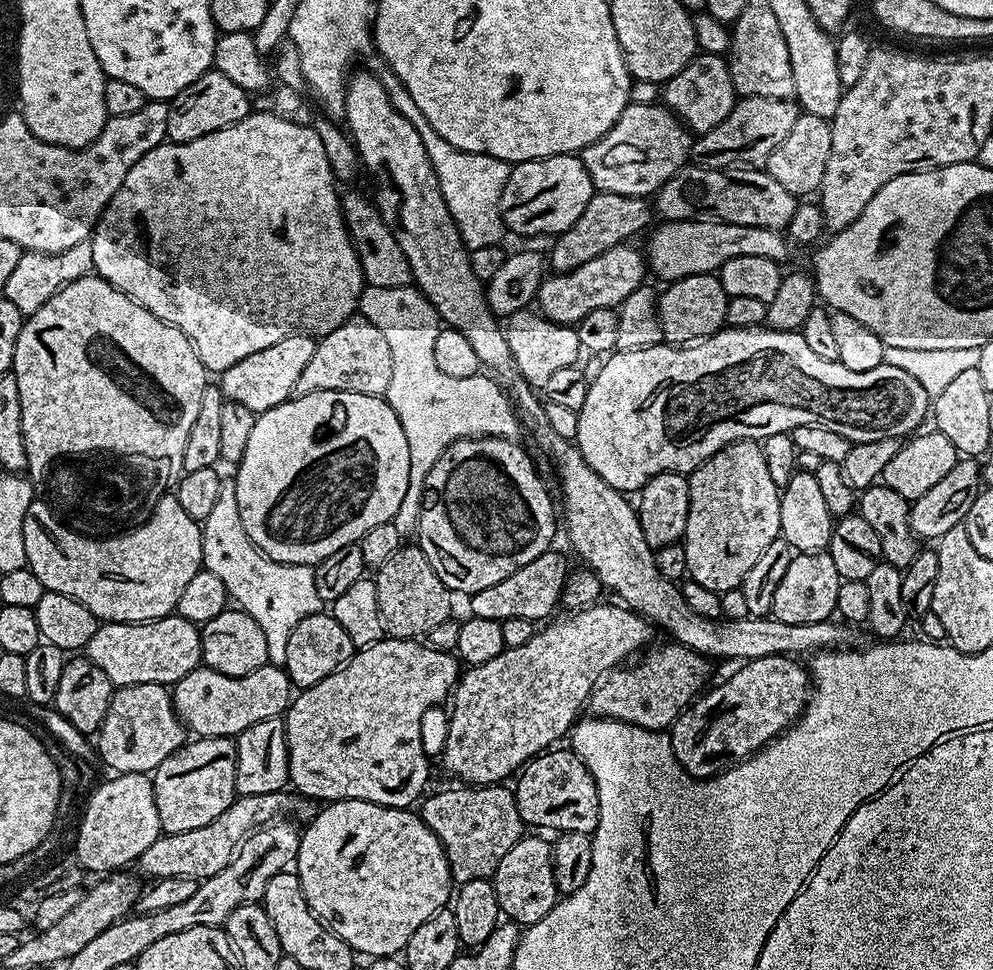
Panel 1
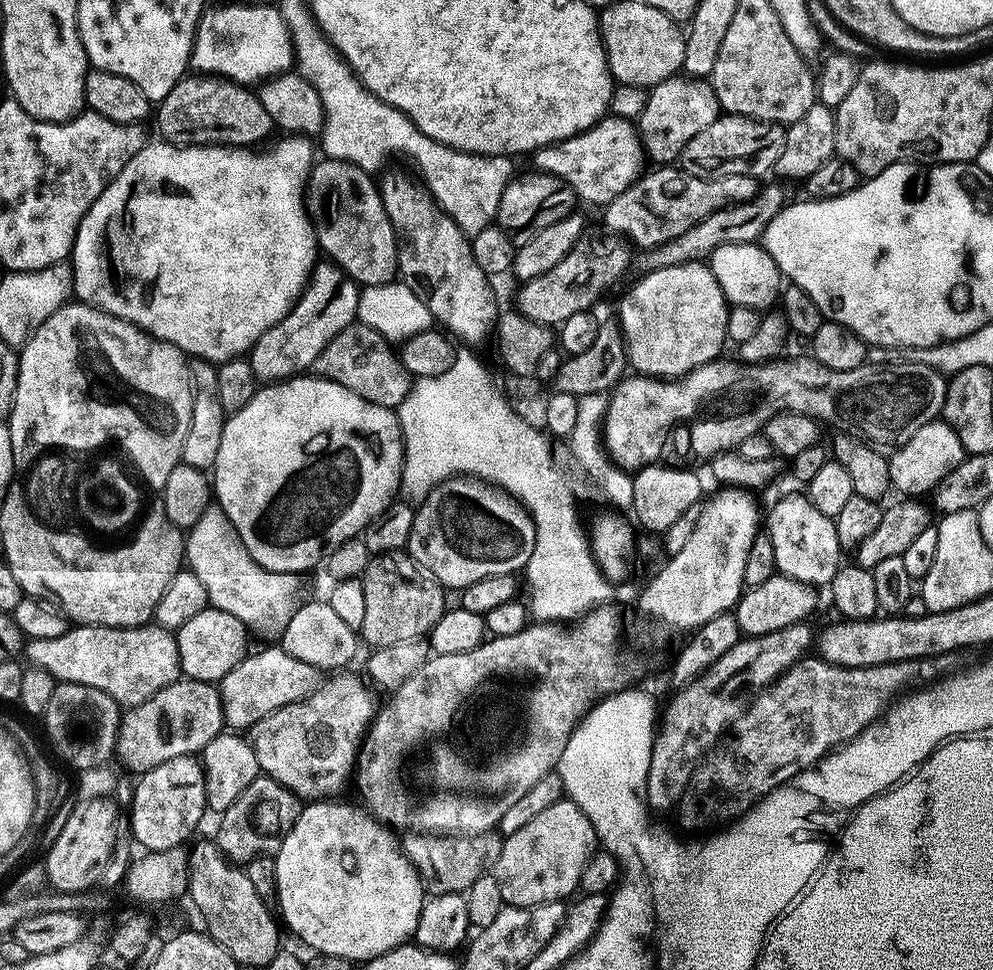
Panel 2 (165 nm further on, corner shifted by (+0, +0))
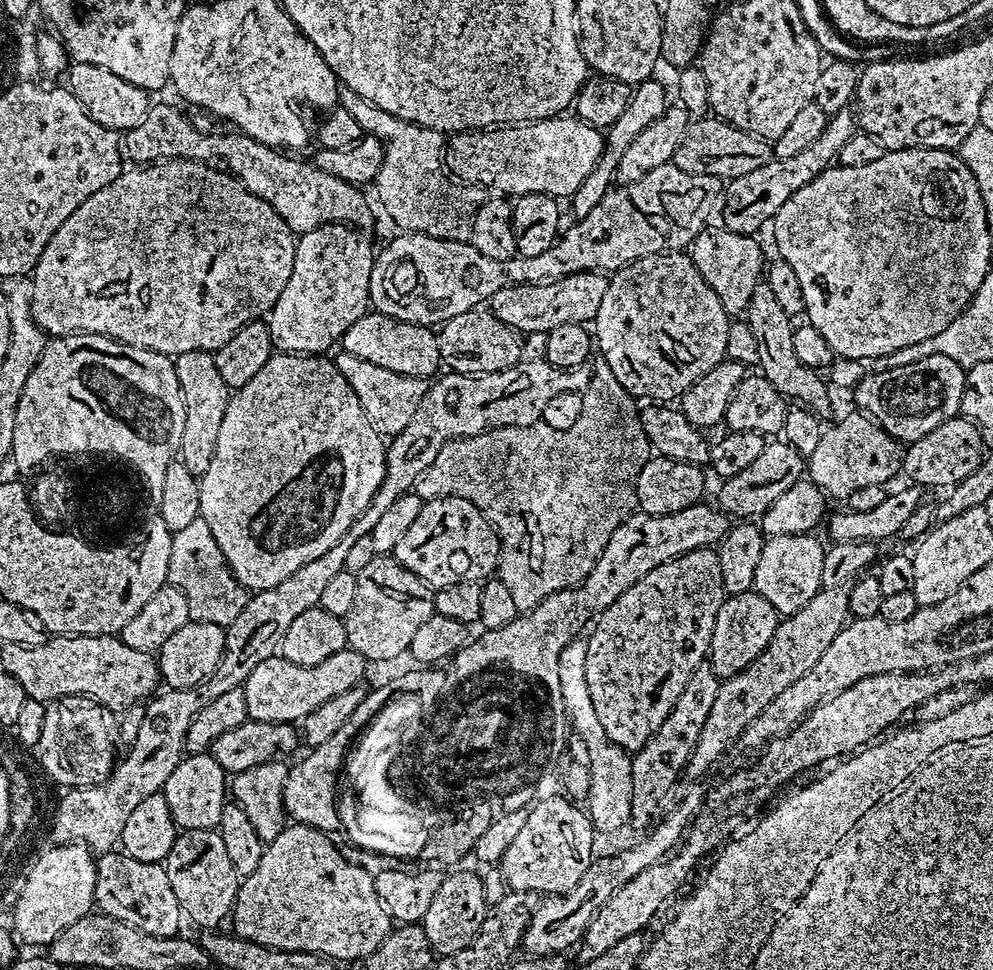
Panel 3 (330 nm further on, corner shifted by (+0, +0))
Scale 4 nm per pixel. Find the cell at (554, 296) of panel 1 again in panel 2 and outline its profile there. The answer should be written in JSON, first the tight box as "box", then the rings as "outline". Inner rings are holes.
{"box":[644,184,786,269],"outline":[[[776,184],[764,185],[757,191],[753,199],[745,203],[730,204],[714,214],[707,215],[700,223],[680,234],[678,238],[672,238],[670,242],[659,244],[658,247],[645,251],[644,265],[647,269],[664,269],[666,266],[684,265],[699,263],[709,259],[716,247],[723,244],[754,244],[761,239],[766,226],[777,214],[786,207],[785,185]]]}

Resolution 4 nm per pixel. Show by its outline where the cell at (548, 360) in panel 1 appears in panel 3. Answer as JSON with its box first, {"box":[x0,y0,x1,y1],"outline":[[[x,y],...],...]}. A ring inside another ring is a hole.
{"box":[442,314,525,377],"outline":[[[468,314],[457,319],[447,329],[444,340],[442,336],[442,360],[445,365],[453,368],[453,373],[461,377],[466,376],[493,376],[506,374],[510,370],[523,364],[522,348],[525,333],[514,330],[510,326],[502,326],[490,314]]]}

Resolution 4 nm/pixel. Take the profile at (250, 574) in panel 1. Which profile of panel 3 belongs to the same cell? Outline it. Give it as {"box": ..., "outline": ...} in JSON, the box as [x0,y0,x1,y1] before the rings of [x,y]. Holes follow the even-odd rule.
{"box":[166,516,254,626],"outline":[[[200,516],[184,529],[172,533],[166,570],[171,584],[179,584],[186,589],[191,615],[210,618],[210,622],[225,626],[234,622],[235,616],[249,604],[254,591],[254,586],[234,570],[226,552],[214,538],[214,532]]]}

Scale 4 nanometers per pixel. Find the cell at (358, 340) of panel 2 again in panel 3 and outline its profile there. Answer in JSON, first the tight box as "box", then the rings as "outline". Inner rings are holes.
{"box":[330,350,422,434],"outline":[[[346,350],[337,351],[331,357],[330,367],[334,376],[342,382],[342,388],[350,394],[354,406],[358,406],[362,418],[366,418],[368,425],[377,434],[403,432],[416,416],[417,410],[420,409],[422,388],[412,380],[382,374],[382,370],[374,370],[374,366],[366,366],[366,362],[358,362],[358,358],[354,358]]]}

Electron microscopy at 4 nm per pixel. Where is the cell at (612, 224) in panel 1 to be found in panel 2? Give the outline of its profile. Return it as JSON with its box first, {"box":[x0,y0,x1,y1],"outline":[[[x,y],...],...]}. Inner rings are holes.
{"box":[515,230,634,326],"outline":[[[599,230],[593,236],[584,234],[556,266],[541,276],[523,281],[516,292],[515,311],[521,312],[530,322],[559,326],[573,314],[587,312],[592,303],[623,274],[632,260],[634,248],[623,235]]]}

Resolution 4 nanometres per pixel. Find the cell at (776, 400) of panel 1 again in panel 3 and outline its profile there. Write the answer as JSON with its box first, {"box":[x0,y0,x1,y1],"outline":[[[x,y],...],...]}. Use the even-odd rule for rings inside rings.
{"box":[848,358,964,442],"outline":[[[922,358],[912,364],[893,364],[887,370],[892,379],[888,384],[888,408],[880,393],[880,387],[884,384],[882,369],[868,368],[849,382],[848,404],[862,415],[859,417],[901,442],[922,438],[922,434],[926,434],[926,430],[934,430],[938,422],[953,419],[964,385],[964,372],[954,362],[946,358]]]}

